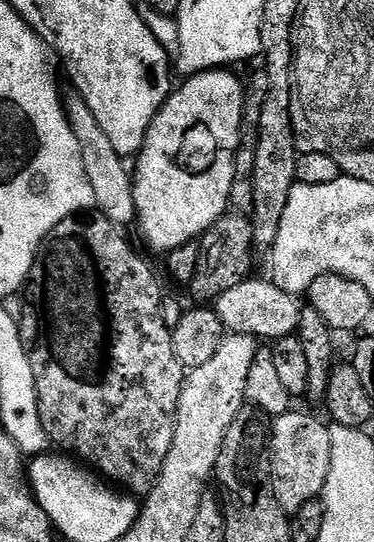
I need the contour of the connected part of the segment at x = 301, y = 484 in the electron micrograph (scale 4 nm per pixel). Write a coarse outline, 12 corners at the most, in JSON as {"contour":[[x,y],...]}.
{"contour":[[311,414],[271,422],[271,476],[290,516],[322,495],[329,426]]}

